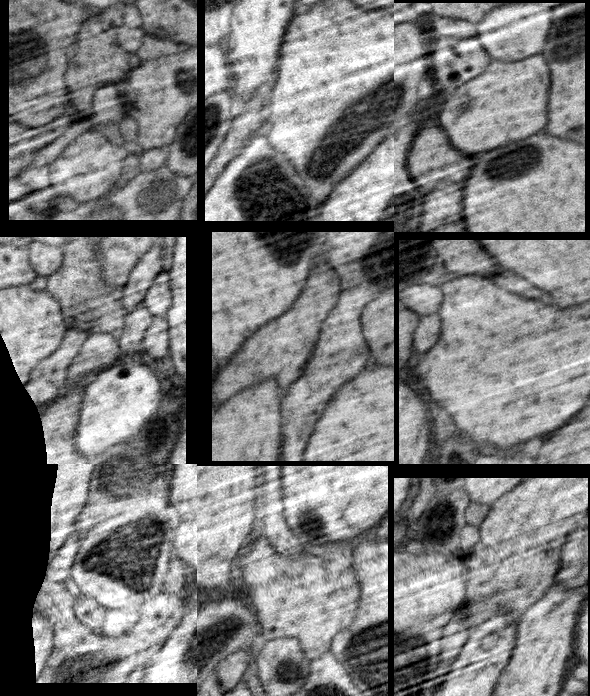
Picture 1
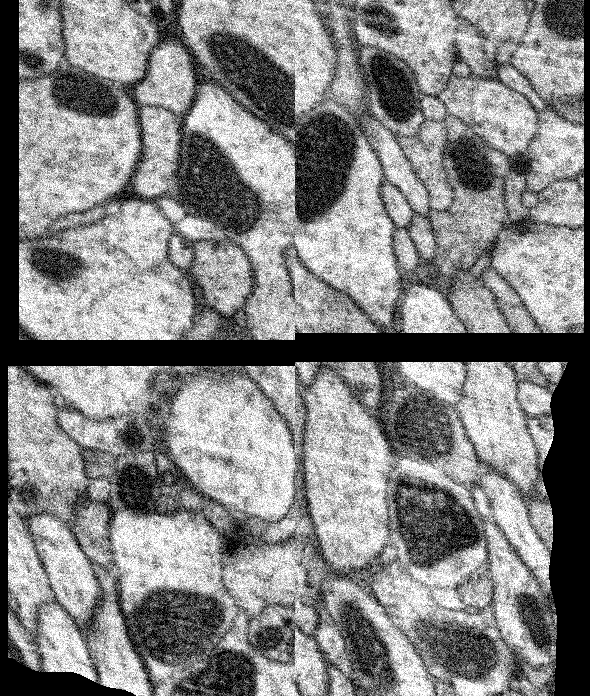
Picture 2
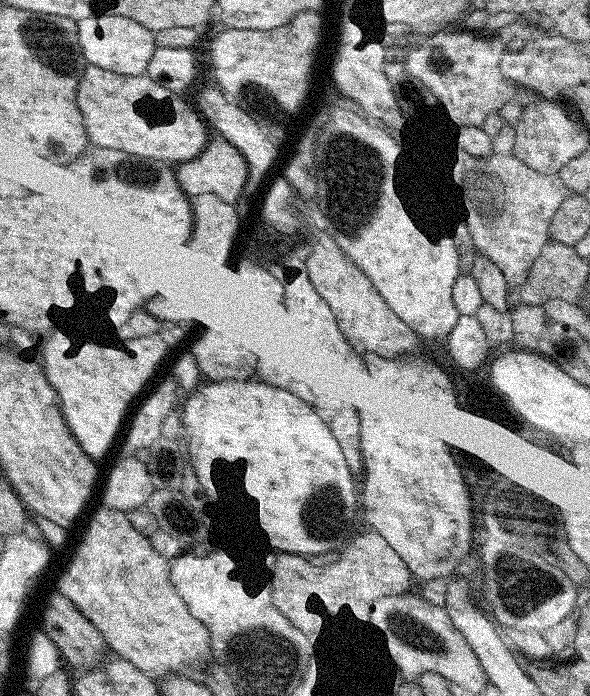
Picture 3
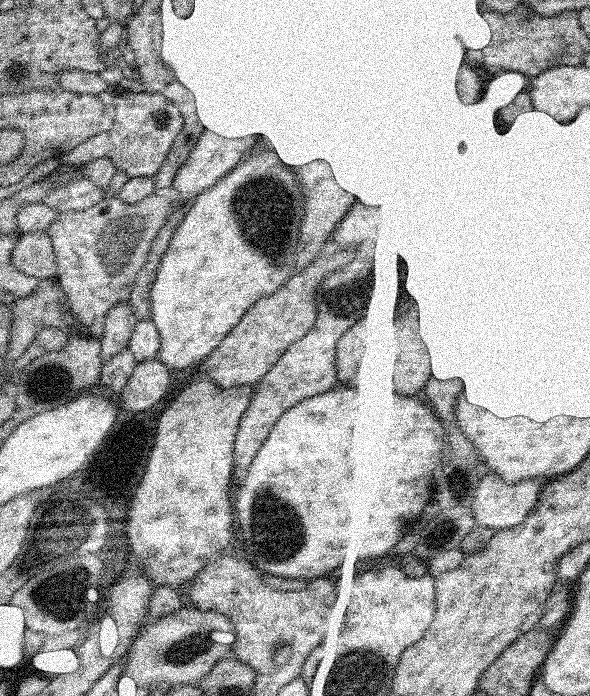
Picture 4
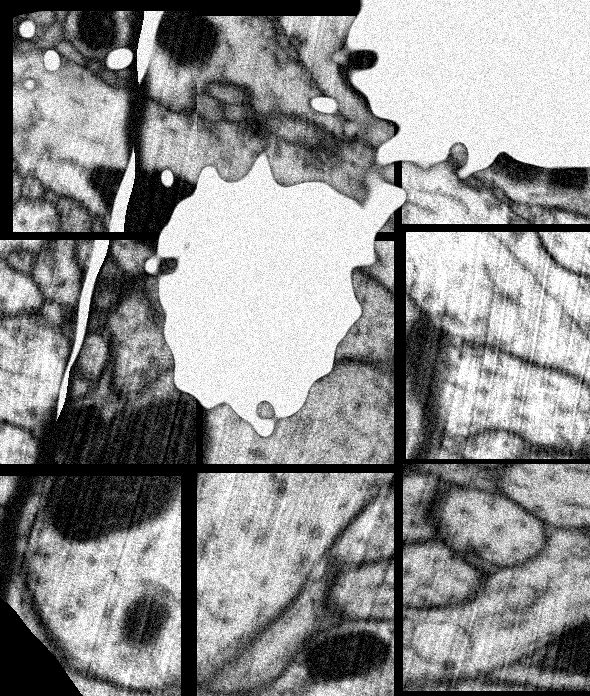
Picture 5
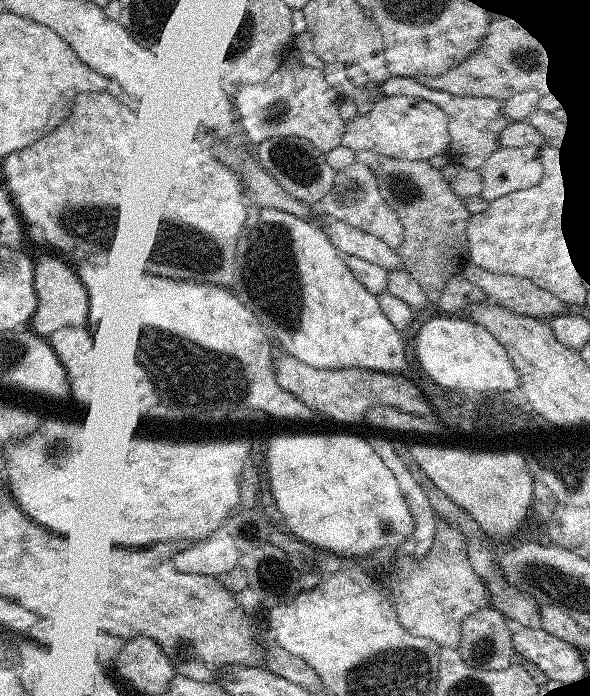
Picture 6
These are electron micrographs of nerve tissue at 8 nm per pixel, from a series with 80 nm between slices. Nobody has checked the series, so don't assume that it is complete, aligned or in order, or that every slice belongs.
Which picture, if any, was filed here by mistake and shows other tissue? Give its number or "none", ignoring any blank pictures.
5

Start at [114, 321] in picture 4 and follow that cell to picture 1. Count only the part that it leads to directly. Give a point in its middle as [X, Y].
[150, 270]

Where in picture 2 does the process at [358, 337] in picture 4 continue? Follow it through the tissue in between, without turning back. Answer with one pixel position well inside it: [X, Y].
[223, 270]

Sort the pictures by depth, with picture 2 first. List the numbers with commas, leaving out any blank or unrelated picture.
2, 6, 1, 3, 4

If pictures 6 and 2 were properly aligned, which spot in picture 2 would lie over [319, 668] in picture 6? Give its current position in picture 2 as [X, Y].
[127, 574]

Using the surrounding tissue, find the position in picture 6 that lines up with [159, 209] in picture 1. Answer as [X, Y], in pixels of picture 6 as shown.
[356, 208]

